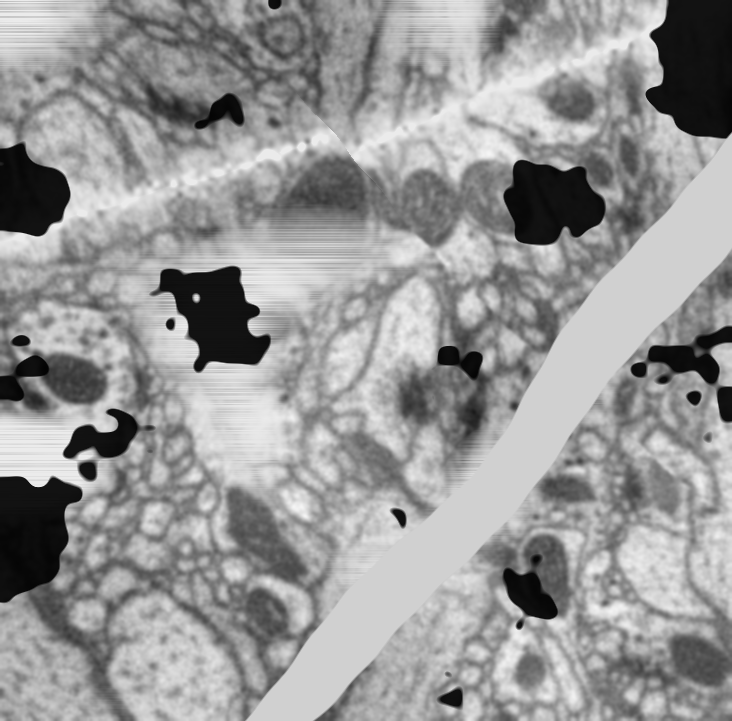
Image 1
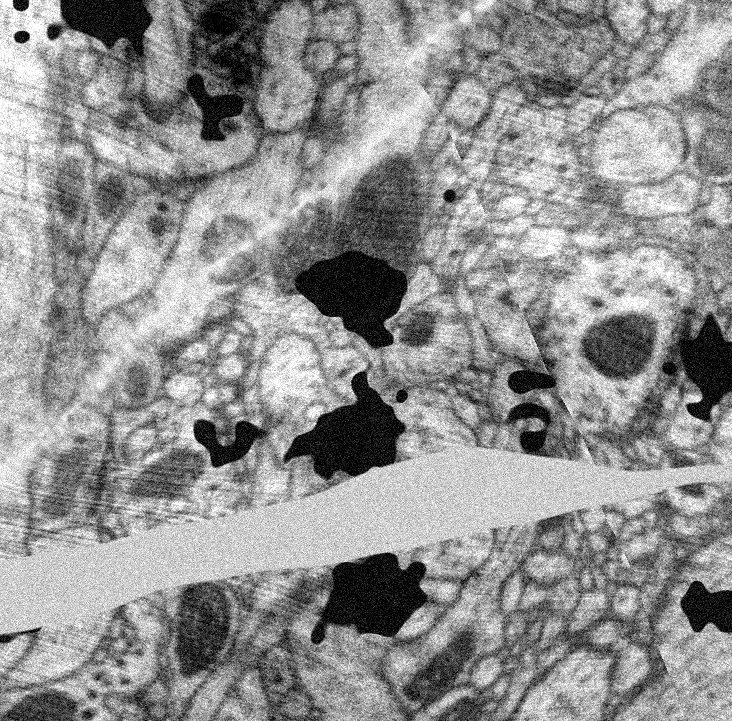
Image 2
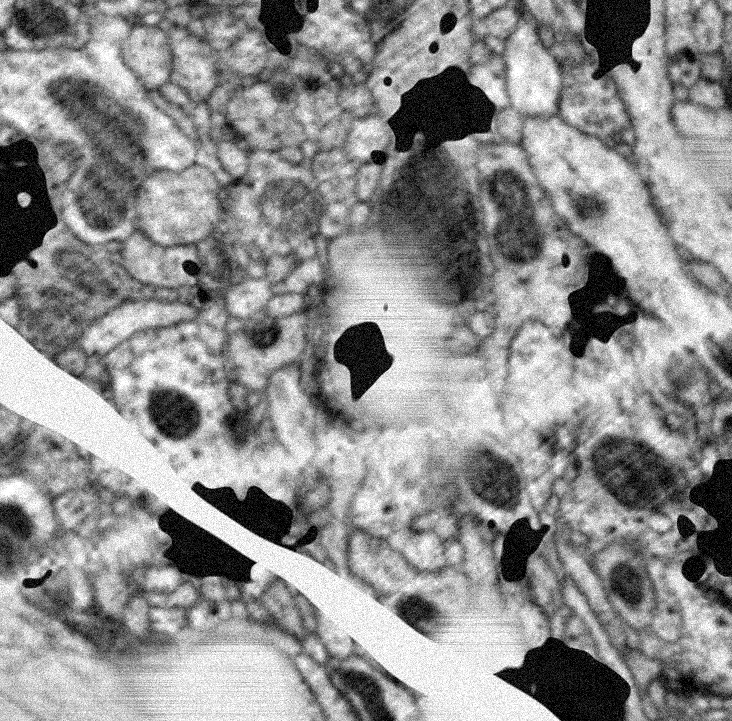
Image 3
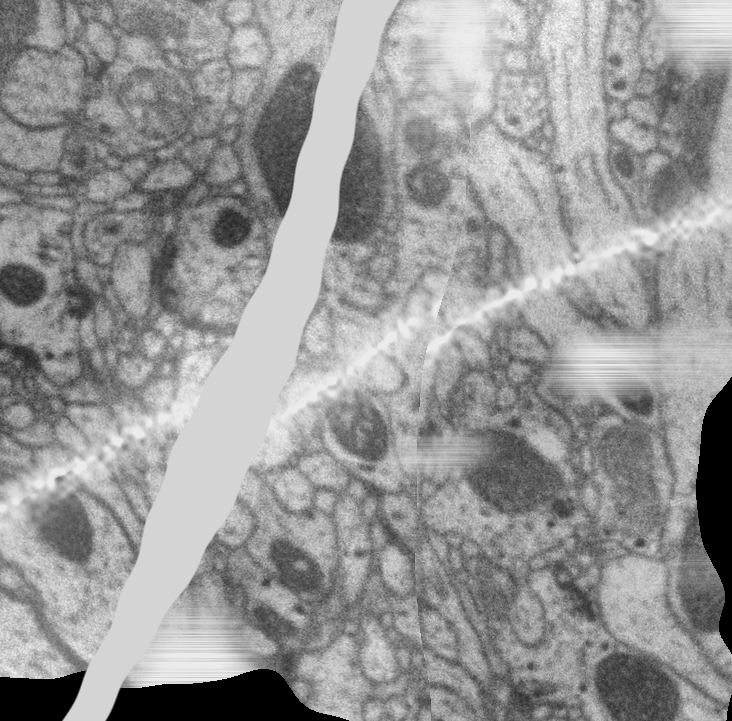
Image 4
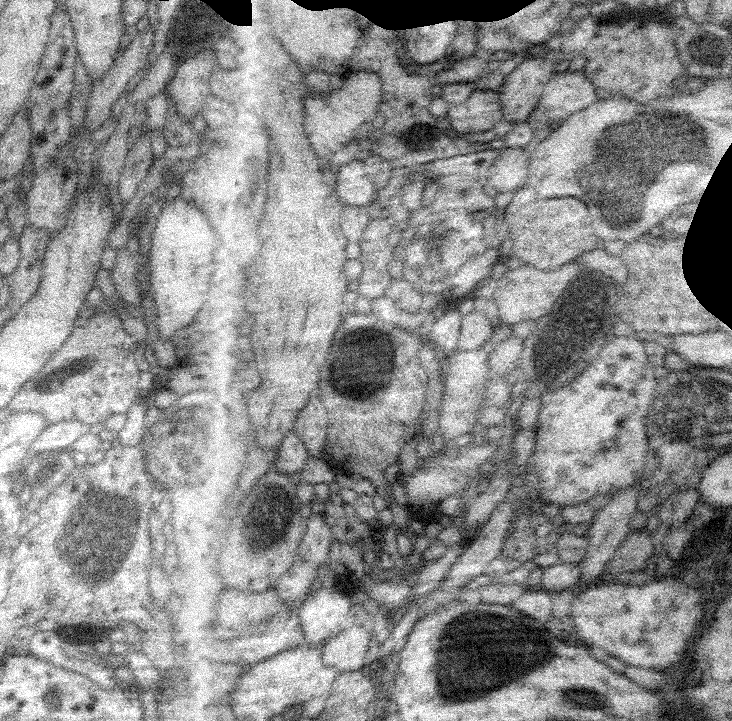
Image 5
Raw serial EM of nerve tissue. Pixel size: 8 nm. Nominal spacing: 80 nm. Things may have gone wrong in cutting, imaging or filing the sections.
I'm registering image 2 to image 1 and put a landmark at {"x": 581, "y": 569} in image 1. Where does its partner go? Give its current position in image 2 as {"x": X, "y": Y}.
{"x": 163, "y": 619}

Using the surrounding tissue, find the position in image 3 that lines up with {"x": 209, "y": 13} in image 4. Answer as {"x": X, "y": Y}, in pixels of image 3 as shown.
{"x": 327, "y": 106}

